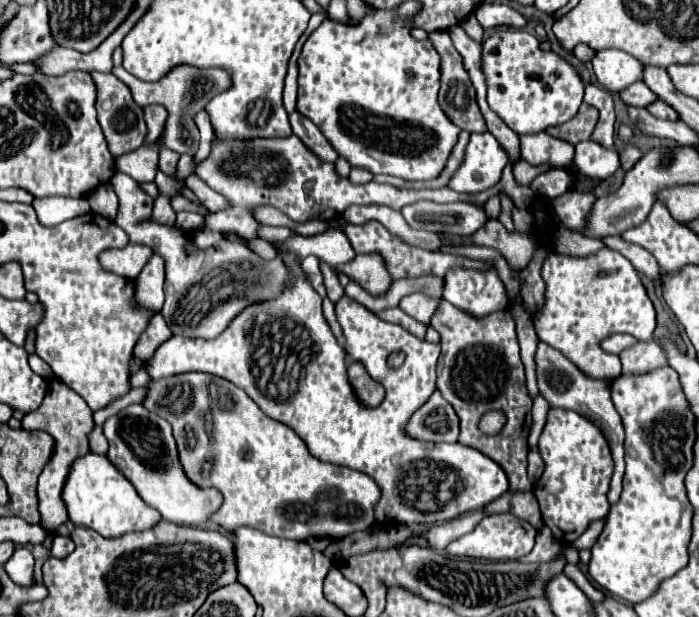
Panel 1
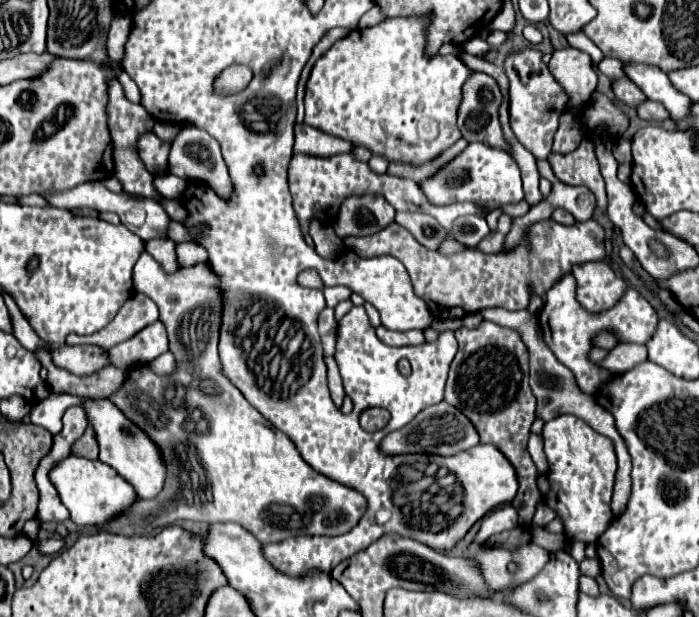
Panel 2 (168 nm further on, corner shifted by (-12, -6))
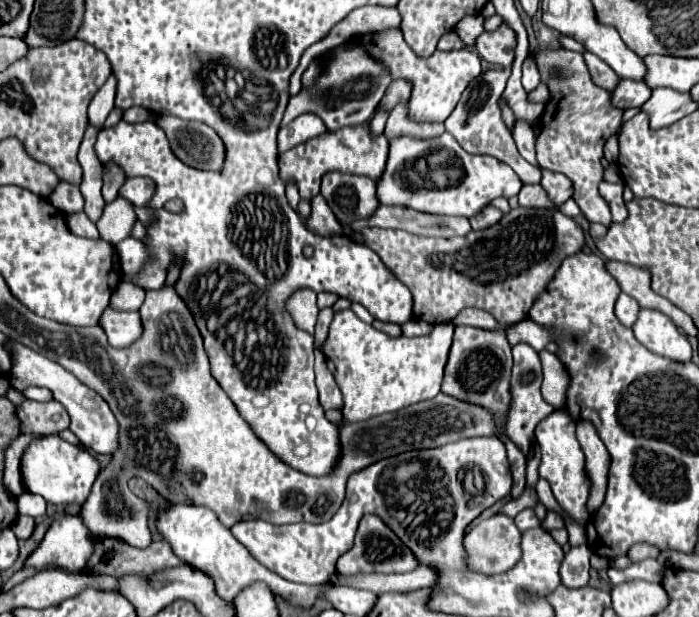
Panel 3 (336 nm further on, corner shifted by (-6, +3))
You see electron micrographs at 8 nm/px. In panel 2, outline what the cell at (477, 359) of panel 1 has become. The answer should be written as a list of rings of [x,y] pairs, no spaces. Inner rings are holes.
[[[484,320],[476,330],[456,330],[456,340],[460,348],[450,366],[444,400],[448,398],[448,404],[468,416],[480,434],[480,442],[494,444],[516,468],[520,490],[512,506],[518,510],[518,524],[526,528],[530,526],[542,498],[536,486],[538,472],[526,448],[536,410],[536,398],[528,386],[528,350],[518,332],[496,326],[488,320]]]

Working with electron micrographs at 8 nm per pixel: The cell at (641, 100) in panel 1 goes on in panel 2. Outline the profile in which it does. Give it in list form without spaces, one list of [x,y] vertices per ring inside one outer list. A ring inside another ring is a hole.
[[[628,78],[612,80],[612,92],[620,102],[624,102],[626,106],[632,106],[632,108],[636,108],[640,102],[646,100],[646,96],[640,92],[640,88],[636,88],[636,84],[632,84]]]

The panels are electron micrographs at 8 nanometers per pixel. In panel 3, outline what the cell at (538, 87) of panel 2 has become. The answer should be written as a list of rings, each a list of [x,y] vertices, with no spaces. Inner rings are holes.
[[[516,119],[514,123],[514,129],[512,129],[512,135],[514,135],[514,141],[518,145],[518,151],[520,155],[528,161],[528,163],[536,163],[536,133],[534,133],[534,127],[532,123],[524,121],[524,119]]]

